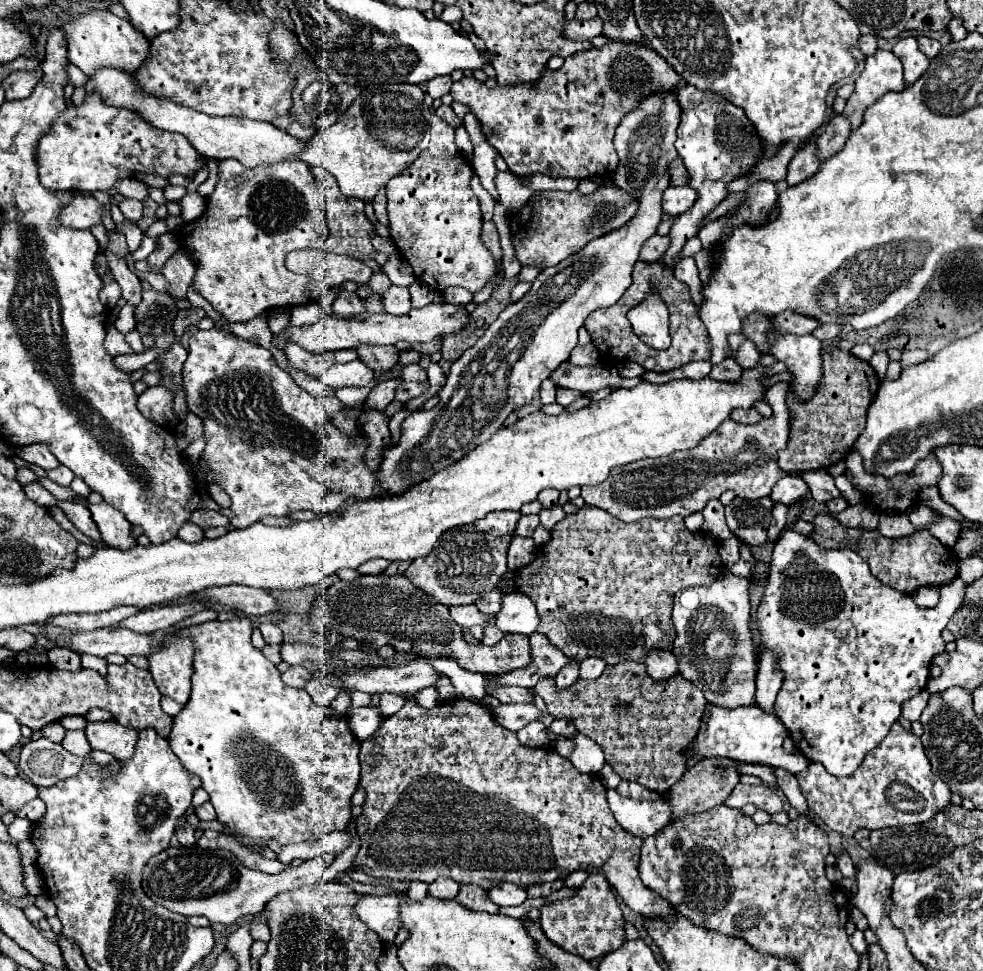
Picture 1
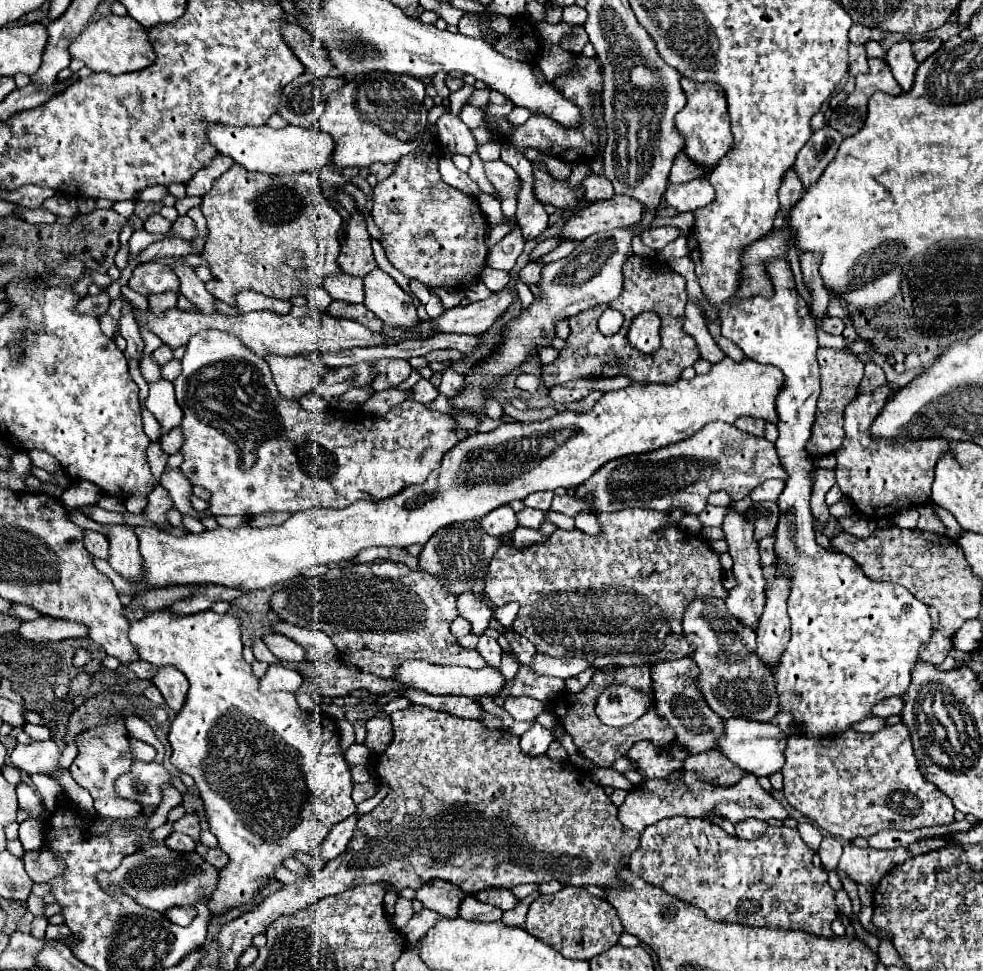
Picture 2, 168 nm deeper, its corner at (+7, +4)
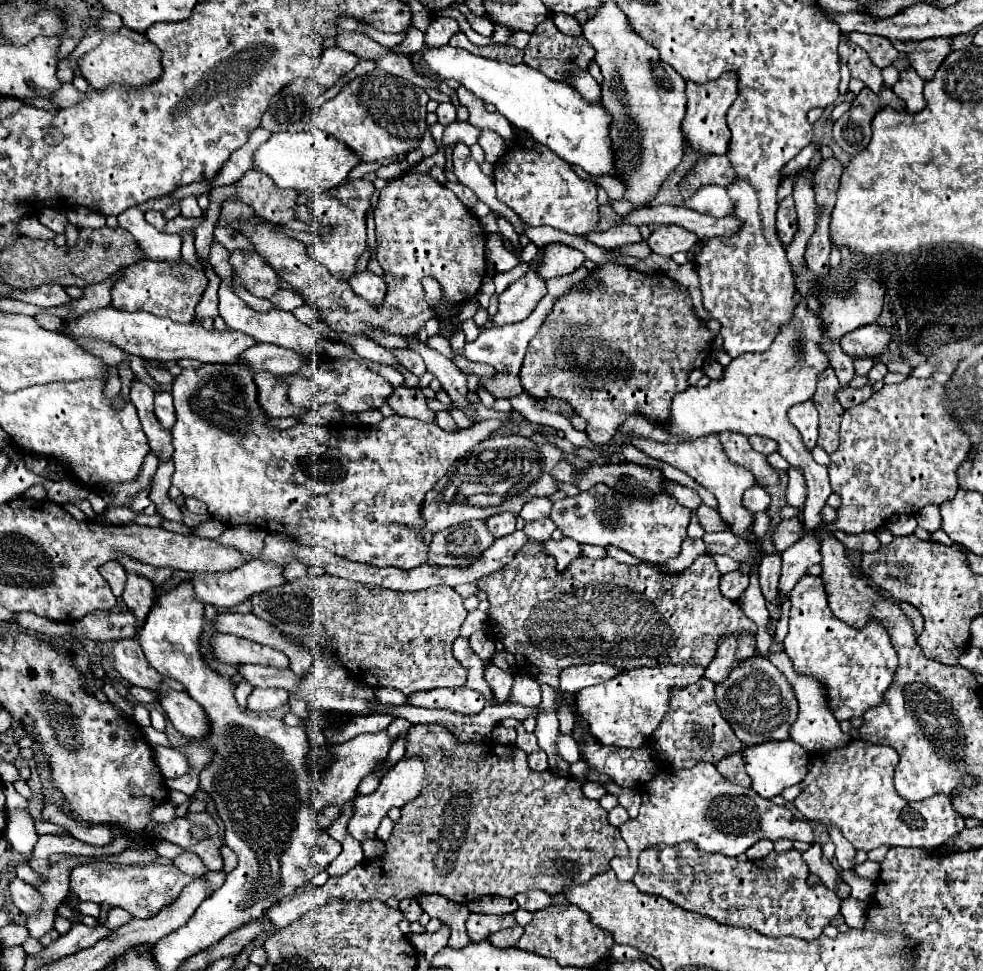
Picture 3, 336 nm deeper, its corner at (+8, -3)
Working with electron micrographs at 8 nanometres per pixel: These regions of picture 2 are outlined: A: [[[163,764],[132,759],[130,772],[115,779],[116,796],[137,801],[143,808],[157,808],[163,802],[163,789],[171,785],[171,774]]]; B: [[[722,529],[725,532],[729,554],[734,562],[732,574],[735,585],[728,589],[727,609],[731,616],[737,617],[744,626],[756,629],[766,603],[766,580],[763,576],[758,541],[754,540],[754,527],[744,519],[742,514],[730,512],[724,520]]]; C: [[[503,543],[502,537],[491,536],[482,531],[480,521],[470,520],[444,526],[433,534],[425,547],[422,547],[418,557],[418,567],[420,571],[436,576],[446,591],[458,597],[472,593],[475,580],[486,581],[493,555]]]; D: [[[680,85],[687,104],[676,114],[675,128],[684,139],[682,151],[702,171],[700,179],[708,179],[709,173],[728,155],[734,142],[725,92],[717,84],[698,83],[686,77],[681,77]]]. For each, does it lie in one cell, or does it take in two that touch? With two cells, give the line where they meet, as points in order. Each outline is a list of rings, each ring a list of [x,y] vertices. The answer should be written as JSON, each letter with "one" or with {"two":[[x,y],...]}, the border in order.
{"A":"one","B":"one","C":"one","D":"one"}

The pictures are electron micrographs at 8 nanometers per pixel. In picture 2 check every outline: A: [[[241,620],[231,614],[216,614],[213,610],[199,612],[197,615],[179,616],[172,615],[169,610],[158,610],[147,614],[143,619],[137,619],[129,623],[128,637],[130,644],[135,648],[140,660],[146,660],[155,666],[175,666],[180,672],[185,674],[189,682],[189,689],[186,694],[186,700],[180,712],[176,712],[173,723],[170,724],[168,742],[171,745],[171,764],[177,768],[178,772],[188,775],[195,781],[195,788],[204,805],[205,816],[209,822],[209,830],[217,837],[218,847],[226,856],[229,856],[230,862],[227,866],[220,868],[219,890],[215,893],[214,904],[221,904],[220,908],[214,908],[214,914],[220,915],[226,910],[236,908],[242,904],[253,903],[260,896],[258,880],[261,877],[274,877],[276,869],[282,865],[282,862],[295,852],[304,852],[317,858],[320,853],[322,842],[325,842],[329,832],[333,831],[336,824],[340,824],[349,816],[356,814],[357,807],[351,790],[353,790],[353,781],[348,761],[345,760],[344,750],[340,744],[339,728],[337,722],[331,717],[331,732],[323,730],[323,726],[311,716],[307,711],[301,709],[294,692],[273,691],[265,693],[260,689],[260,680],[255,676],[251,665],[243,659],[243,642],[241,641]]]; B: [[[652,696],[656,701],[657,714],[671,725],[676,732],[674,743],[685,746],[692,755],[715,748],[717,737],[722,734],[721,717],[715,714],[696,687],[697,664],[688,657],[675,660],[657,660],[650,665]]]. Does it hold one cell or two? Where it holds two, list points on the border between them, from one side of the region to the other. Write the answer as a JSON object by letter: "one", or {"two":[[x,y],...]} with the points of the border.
{"A":"one","B":"one"}

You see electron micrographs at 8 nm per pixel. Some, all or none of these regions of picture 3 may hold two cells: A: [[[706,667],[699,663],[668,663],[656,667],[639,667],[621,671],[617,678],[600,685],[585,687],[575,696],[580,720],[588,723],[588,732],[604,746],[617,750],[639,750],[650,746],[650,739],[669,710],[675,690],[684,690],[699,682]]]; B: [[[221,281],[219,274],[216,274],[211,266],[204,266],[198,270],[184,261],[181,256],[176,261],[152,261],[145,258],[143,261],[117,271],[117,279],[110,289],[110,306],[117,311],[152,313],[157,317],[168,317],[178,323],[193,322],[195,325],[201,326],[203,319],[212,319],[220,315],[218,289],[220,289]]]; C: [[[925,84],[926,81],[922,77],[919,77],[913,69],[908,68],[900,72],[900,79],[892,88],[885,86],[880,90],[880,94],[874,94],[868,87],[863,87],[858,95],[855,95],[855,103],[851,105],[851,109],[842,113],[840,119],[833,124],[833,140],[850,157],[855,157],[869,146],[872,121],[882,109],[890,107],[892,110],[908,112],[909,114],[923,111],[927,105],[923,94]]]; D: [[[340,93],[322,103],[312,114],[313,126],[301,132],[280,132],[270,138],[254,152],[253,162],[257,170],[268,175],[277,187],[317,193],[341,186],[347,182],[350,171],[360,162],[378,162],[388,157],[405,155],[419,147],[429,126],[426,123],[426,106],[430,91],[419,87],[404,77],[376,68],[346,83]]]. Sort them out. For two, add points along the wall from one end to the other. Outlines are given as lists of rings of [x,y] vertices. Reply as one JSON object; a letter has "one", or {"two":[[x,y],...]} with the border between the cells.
{"A":"one","B":{"two":[[203,267],[203,273],[208,283],[199,302],[193,308],[193,321]]},"C":{"two":[[892,88],[891,90],[904,102],[906,111]]},"D":{"two":[[313,126],[317,126],[335,136],[348,146],[361,161]]}}

